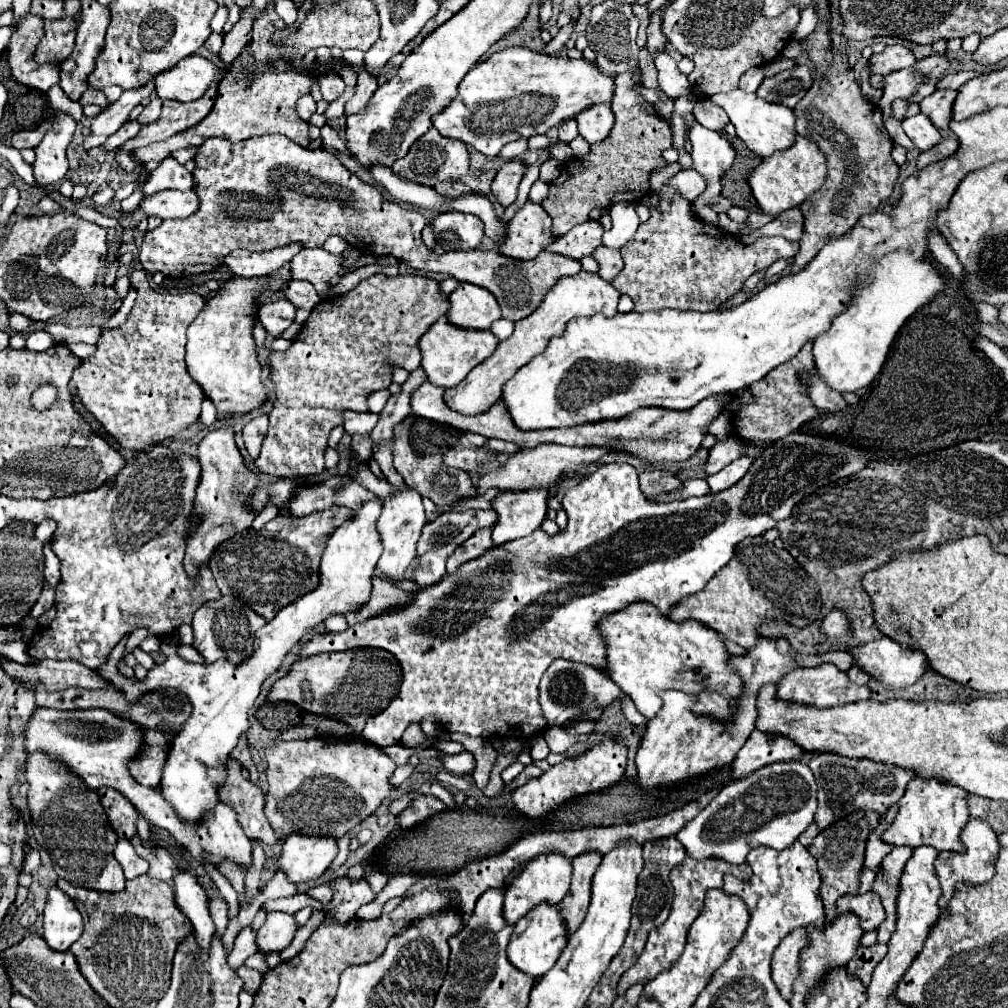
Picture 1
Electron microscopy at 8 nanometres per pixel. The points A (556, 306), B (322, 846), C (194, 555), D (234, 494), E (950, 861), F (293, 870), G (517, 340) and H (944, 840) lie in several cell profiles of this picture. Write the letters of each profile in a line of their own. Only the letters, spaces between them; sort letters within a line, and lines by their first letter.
A G
B F
C D
E
H

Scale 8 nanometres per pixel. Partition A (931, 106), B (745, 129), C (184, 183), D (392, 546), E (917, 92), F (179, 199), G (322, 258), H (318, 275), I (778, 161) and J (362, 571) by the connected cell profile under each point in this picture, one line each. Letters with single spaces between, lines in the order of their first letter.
A
B
C
D
E
F
G H
I
J

